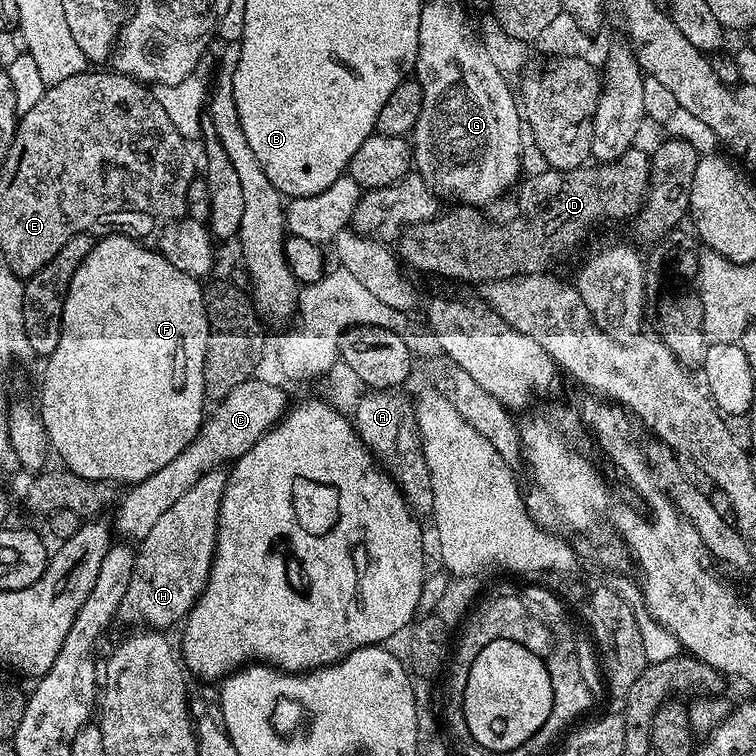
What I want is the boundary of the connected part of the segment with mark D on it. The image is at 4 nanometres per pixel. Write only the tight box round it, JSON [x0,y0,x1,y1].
[398,146,652,286]

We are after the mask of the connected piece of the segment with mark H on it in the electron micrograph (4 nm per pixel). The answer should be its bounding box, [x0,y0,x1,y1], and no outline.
[122,467,228,630]

